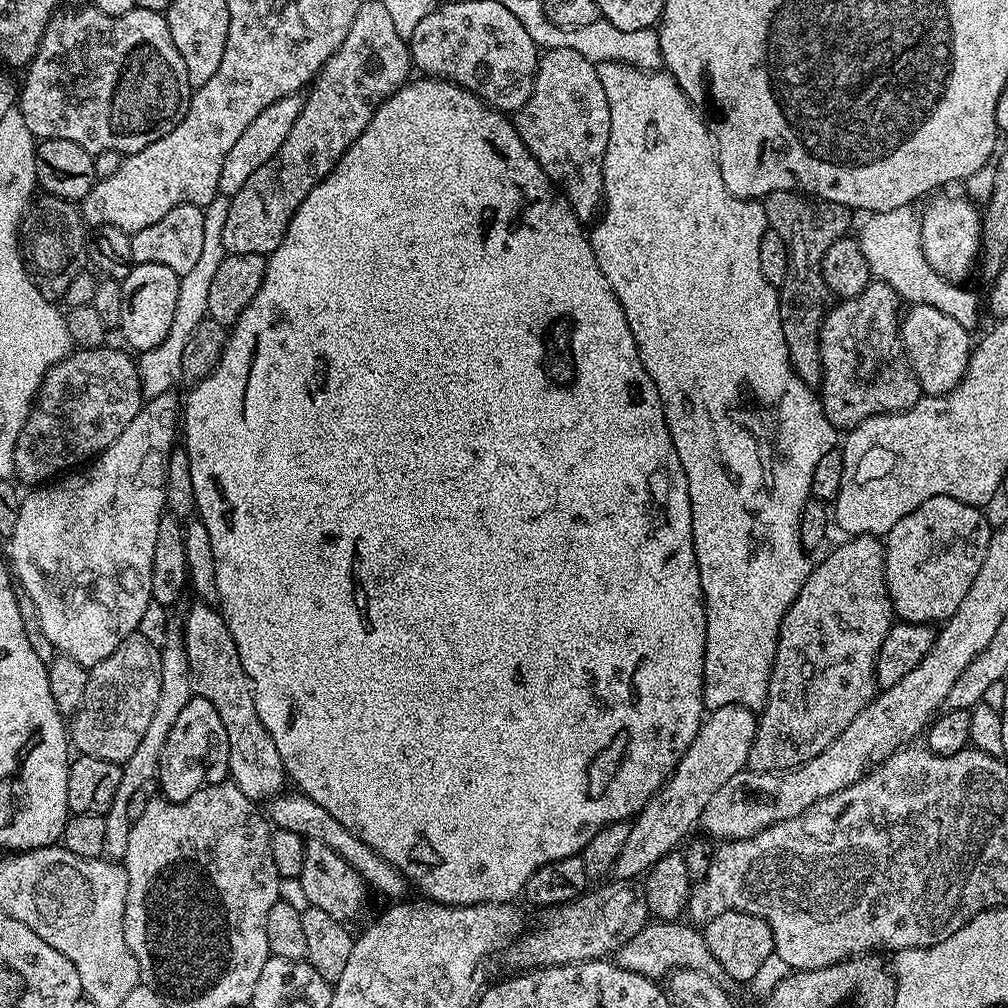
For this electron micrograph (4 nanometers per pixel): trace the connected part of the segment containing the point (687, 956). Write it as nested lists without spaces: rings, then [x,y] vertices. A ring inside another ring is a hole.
[[[650,922],[626,946],[614,953],[614,963],[619,968],[642,974],[648,980],[663,981],[678,968],[705,972],[707,976],[721,975],[714,954],[710,954],[710,946],[706,946],[704,933],[699,927],[690,928],[685,922]]]

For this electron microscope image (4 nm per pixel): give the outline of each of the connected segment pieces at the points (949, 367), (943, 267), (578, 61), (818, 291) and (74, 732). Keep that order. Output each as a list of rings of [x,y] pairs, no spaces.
[[[913,304],[903,313],[900,321],[900,341],[904,343],[904,352],[908,356],[910,366],[920,383],[920,391],[926,396],[943,396],[952,392],[961,382],[968,369],[972,357],[974,336],[964,329],[964,324],[953,314],[942,314],[942,310],[934,310],[934,306]]]
[[[948,192],[935,193],[926,203],[927,206],[922,212],[920,228],[921,244],[924,250],[926,262],[934,266],[934,270],[942,278],[953,282],[961,282],[972,272],[972,267],[977,267],[979,256],[981,255],[981,224],[982,214],[979,207],[976,208],[966,197]]]
[[[550,49],[545,51],[536,62],[536,77],[534,78],[534,86],[532,87],[530,98],[526,102],[526,106],[522,106],[514,114],[514,123],[518,134],[522,138],[522,142],[526,146],[526,150],[530,150],[530,154],[538,162],[538,166],[542,166],[542,170],[567,198],[568,204],[574,210],[577,218],[581,222],[595,221],[604,207],[604,155],[606,154],[606,146],[610,142],[610,102],[606,102],[606,90],[602,90],[602,81],[598,78],[596,64],[588,61],[575,50]]]
[[[771,192],[763,197],[768,227],[773,232],[782,234],[788,247],[790,266],[786,282],[778,285],[780,293],[780,321],[782,334],[786,338],[788,357],[792,369],[802,383],[809,386],[819,385],[822,379],[820,371],[820,327],[824,315],[830,307],[830,293],[822,278],[820,263],[834,242],[849,235],[848,227],[852,224],[853,209],[838,202],[818,200],[802,192]]]
[[[141,634],[126,637],[118,646],[118,650],[110,654],[110,658],[104,658],[102,662],[88,669],[86,694],[82,698],[82,706],[70,720],[71,747],[79,755],[102,758],[106,762],[123,766],[130,754],[138,750],[138,742],[142,742],[146,729],[150,727],[150,718],[154,718],[154,706],[158,706],[158,690],[162,690],[160,648]]]

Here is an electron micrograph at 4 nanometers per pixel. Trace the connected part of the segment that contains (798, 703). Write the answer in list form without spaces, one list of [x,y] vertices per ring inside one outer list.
[[[854,536],[845,539],[845,544],[840,544],[821,564],[817,563],[812,569],[812,573],[806,578],[802,590],[798,590],[798,598],[786,610],[786,614],[780,623],[780,637],[776,647],[776,657],[772,663],[772,673],[770,674],[770,686],[768,687],[768,701],[765,702],[762,711],[758,716],[756,725],[756,737],[748,751],[747,767],[753,772],[787,772],[790,768],[797,768],[806,762],[810,762],[818,754],[830,746],[830,742],[837,740],[854,722],[854,718],[866,705],[875,700],[878,695],[878,685],[876,683],[876,659],[878,650],[886,638],[886,634],[891,630],[894,623],[894,613],[892,610],[892,599],[888,596],[888,584],[884,581],[884,545],[885,541],[879,536]]]

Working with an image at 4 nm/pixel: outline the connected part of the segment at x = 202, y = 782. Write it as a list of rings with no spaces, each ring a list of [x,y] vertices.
[[[195,694],[186,702],[185,708],[178,714],[174,727],[166,737],[166,746],[162,750],[158,785],[163,799],[173,804],[186,802],[190,794],[202,790],[211,784],[222,784],[229,779],[230,742],[226,726],[222,726],[221,715],[213,703]]]

